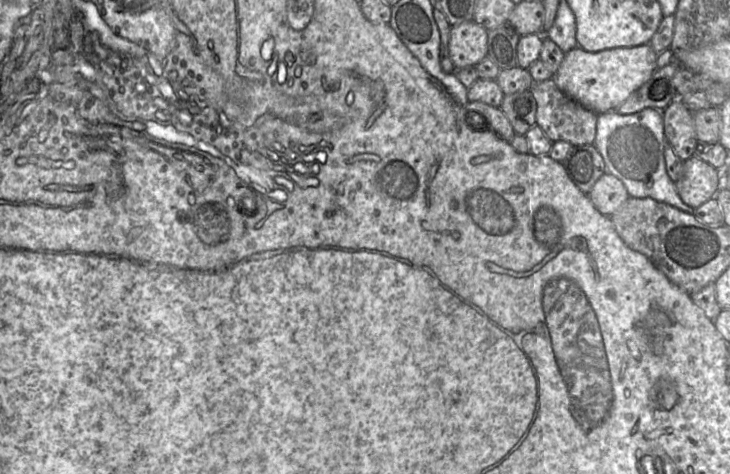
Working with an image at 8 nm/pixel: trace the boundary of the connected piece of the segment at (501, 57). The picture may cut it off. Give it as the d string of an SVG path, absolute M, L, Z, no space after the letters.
M508 22L488 30L487 57L501 70L517 65L517 46L521 35Z

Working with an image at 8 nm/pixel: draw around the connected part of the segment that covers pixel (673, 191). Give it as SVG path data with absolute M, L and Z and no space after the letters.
M645 108L633 114L608 111L598 115L594 146L602 155L606 173L619 178L631 197L650 197L694 215L694 208L680 198L676 184L666 170L665 148L668 141L664 133L662 112Z

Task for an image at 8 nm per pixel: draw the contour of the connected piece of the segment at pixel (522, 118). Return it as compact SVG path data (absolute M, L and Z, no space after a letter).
M531 90L504 95L500 109L519 135L536 125L537 103Z

